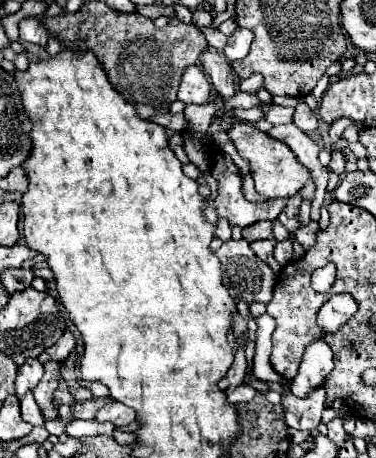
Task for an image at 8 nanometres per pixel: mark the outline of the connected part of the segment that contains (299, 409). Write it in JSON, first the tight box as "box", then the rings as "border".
{"box":[282,381,326,431],"border":[[[286,381],[282,385],[282,407],[286,425],[298,431],[314,431],[320,425],[324,403],[326,403],[326,387],[320,385],[314,391],[310,391],[308,397],[296,397],[292,395],[292,381]]]}

